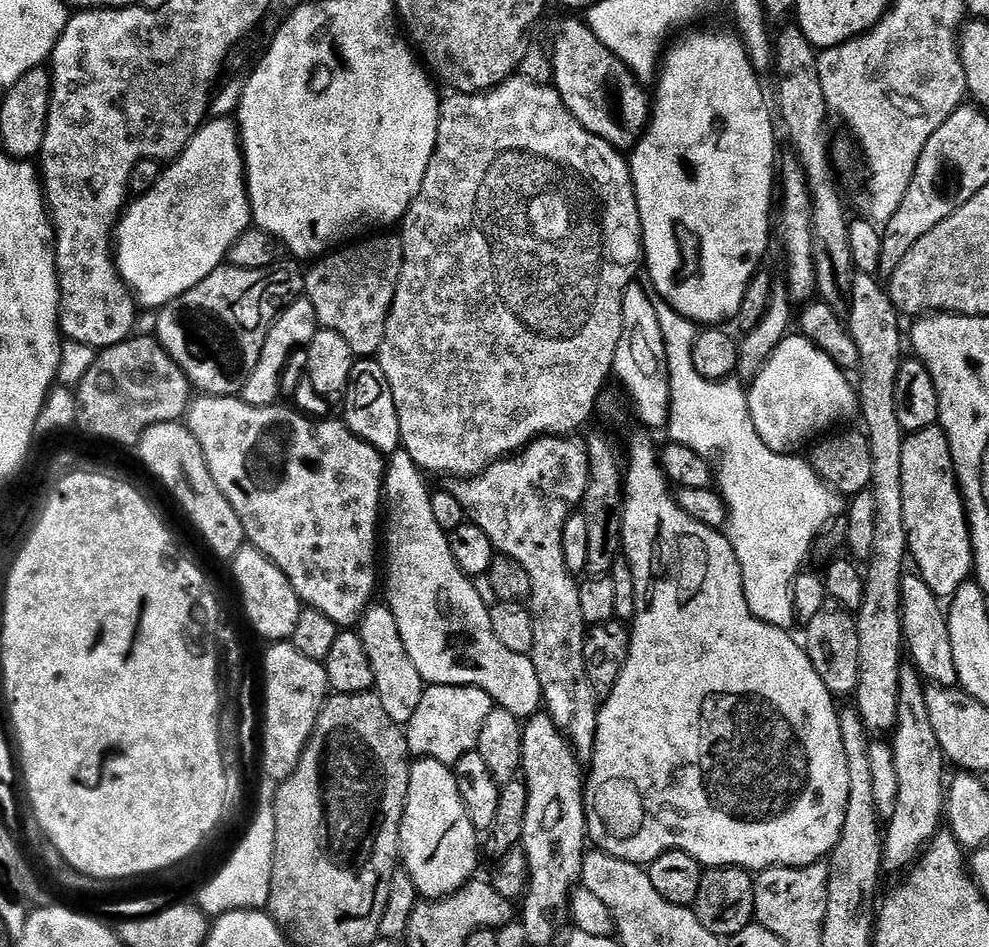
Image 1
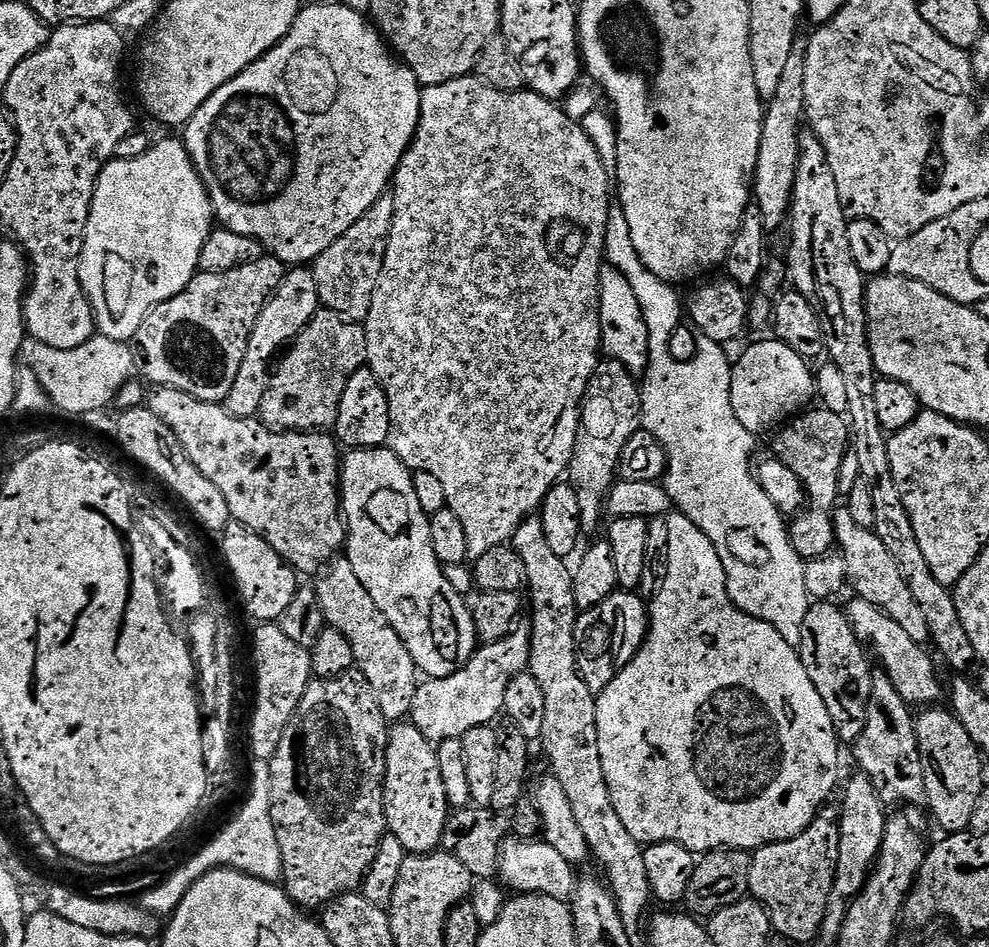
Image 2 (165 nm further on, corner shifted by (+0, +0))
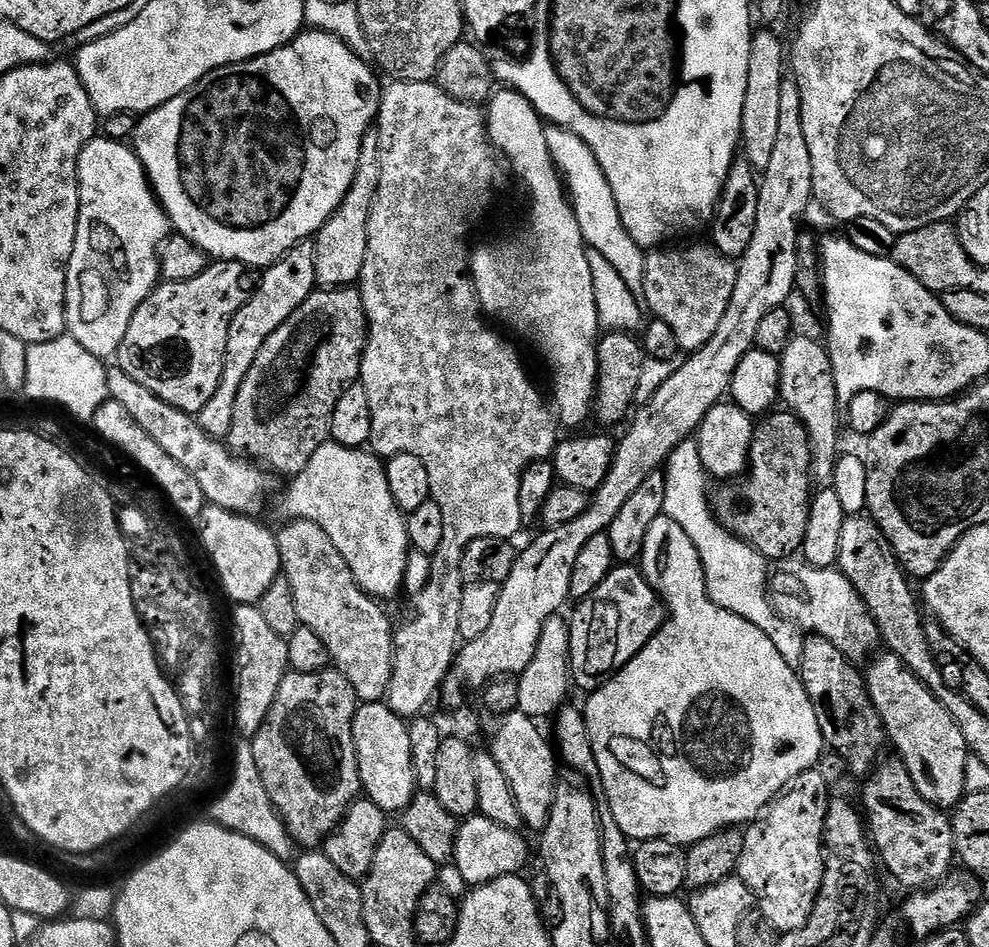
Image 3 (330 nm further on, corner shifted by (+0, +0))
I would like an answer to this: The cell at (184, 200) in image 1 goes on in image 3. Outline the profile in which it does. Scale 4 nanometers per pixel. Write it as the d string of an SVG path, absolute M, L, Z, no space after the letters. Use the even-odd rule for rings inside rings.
M103 138L91 140L78 158L78 178L80 213L74 254L70 254L68 263L64 319L67 331L86 351L99 358L112 358L119 352L122 338L126 338L124 324L130 326L131 322L128 312L136 312L136 307L154 291L161 279L158 249L170 235L170 221L148 183L142 162L129 145L127 148L116 140ZM108 280L112 280L112 304L108 304Z

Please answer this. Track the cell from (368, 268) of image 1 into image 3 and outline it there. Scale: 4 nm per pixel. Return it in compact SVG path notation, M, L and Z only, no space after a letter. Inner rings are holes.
M369 131L360 148L360 165L354 182L342 198L338 210L328 219L314 237L316 249L316 283L325 289L352 286L359 281L368 249L368 223L380 181L380 134Z

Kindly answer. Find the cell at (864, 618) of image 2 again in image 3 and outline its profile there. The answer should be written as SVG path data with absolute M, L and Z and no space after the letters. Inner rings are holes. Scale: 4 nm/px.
M797 558L781 572L771 573L770 599L777 614L796 625L801 633L826 638L853 662L860 662L863 656L871 657L872 647L881 643L880 628L862 602L858 590L854 590L851 582L835 567L815 568Z

